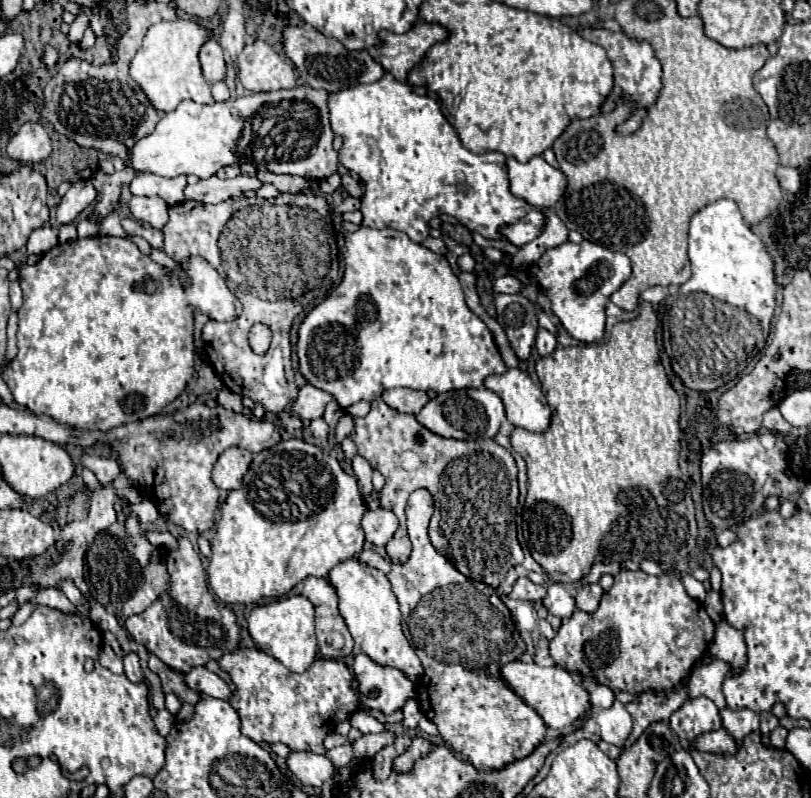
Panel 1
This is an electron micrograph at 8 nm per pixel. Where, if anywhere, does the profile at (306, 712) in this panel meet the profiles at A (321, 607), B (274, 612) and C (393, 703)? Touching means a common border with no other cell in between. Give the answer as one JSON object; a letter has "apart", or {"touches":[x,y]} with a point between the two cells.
{"A":{"touches":[331,658]},"B":{"touches":[283,664]},"C":{"touches":[358,697]}}

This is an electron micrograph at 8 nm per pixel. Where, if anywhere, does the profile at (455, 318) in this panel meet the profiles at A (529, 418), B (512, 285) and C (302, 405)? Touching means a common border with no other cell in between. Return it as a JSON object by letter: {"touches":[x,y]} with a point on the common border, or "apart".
{"A":{"touches":[492,374]},"B":"apart","C":{"touches":[321,389]}}

